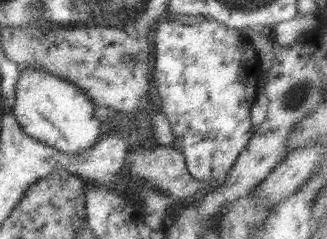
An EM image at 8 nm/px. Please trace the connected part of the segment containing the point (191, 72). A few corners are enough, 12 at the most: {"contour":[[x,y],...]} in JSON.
{"contour":[[168,16],[154,105],[211,189],[254,136],[260,57],[238,30]]}

